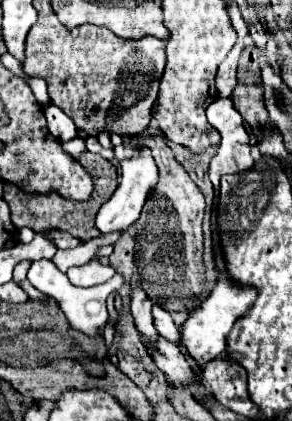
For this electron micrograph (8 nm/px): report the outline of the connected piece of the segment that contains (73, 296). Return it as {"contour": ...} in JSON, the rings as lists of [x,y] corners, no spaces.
{"contour":[[[42,258],[38,262],[32,262],[32,266],[28,270],[28,282],[34,288],[38,288],[42,294],[46,294],[46,296],[50,296],[50,298],[54,298],[58,302],[58,306],[64,312],[68,324],[72,324],[72,330],[82,332],[82,334],[92,336],[92,338],[96,338],[96,336],[102,334],[102,328],[104,328],[104,324],[108,320],[108,310],[106,310],[108,296],[114,294],[118,288],[124,288],[124,284],[126,284],[124,276],[120,272],[116,272],[108,282],[104,282],[100,286],[78,288],[78,286],[70,284],[70,280],[66,278],[66,274],[60,272],[52,260],[46,260],[46,258]]]}

